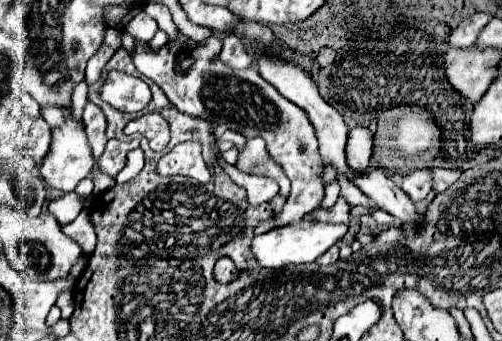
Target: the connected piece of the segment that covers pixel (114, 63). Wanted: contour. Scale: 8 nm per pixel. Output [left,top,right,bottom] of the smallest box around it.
[100,49,138,81]

